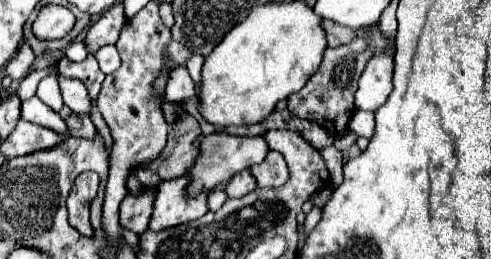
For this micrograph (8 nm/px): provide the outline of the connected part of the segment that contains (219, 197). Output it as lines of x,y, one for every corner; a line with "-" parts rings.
212,190
210,196
208,196
208,208
212,212
216,212
226,202
226,198
228,198
228,194
224,190

